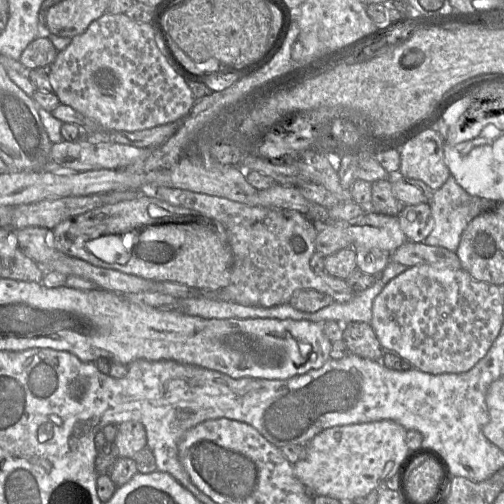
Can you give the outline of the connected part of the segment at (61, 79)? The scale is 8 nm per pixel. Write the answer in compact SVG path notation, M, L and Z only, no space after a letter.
M104 13L98 19L92 21L84 33L74 36L70 44L57 53L55 60L49 65L51 68L51 84L54 94L61 104L70 106L85 117L95 121L101 129L133 132L149 129L173 121L181 121L191 111L195 98L187 82L174 71L165 57L159 51L155 43L153 23L136 23L126 14Z

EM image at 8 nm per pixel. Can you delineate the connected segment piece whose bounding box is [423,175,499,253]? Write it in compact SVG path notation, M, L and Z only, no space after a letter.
M450 175L447 181L433 192L430 200L430 208L433 217L433 230L423 241L425 245L443 247L456 253L461 234L469 222L478 215L485 212L492 212L494 206L499 203L469 195L462 189L456 180Z

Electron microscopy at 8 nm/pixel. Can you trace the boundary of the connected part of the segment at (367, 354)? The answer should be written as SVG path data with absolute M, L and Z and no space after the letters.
M369 323L344 324L343 341L351 354L372 361L381 361L385 352Z

